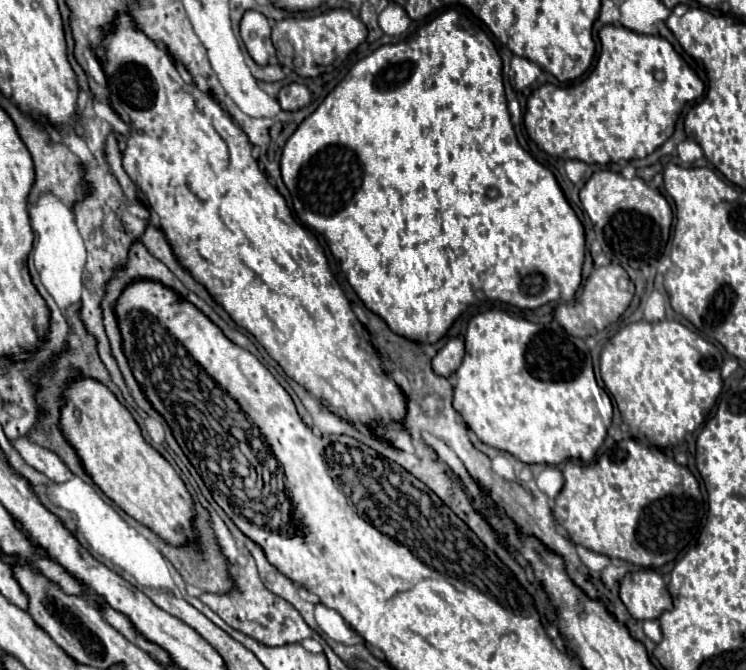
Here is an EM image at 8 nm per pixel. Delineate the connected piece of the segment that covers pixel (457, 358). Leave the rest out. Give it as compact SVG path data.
M450 338L444 348L438 350L438 354L434 356L432 360L432 368L436 374L440 376L450 376L456 372L456 368L460 366L462 362L462 356L464 356L464 342L458 340L458 338Z

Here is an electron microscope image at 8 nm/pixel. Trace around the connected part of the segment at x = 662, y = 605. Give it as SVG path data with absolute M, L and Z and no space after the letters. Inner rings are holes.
M632 570L620 582L620 600L638 620L656 620L672 608L672 598L662 576L654 570Z

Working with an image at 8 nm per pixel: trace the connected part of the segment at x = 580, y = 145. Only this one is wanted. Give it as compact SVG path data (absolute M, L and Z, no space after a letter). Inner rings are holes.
M608 24L598 32L598 38L602 50L590 76L566 86L544 84L536 88L526 102L524 126L528 136L550 156L574 158L586 164L610 164L618 160L644 158L672 136L680 110L686 102L702 99L704 84L662 36L644 36L620 24Z

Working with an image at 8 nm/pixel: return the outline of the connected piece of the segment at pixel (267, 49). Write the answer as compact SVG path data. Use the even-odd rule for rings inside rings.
M248 10L240 22L240 36L256 64L266 64L270 54L274 54L274 46L270 40L270 22L264 14Z

